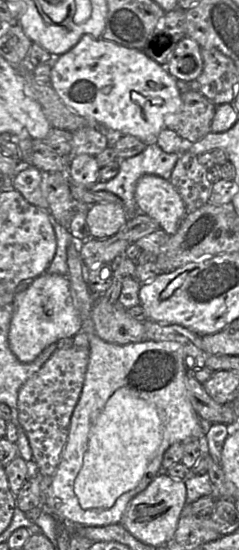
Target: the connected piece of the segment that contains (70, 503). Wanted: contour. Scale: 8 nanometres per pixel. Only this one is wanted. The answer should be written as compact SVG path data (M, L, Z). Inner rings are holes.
M82 328L82 330L88 333L90 350L89 363L82 391L71 415L68 437L60 462L55 473L50 477L50 486L47 488L47 497L43 498L43 503L40 507L27 512L26 516L32 522L34 522L40 512L46 512L57 518L60 522L68 522L69 525L73 526L107 526L122 523L128 504L132 498L142 492L162 471L163 455L172 444L177 442L183 443L187 439L197 439L201 455L209 454L205 429L188 398L186 380L189 371L184 365L184 350L179 343L172 341L144 340L137 343L129 343L127 345L117 345L100 339L90 328Z

